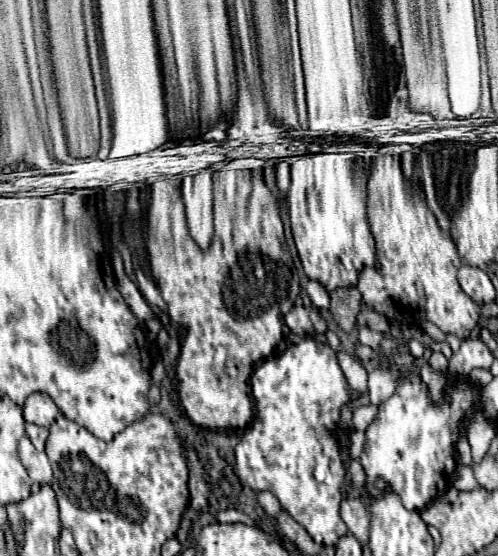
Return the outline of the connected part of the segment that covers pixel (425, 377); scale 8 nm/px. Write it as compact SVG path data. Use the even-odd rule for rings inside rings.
M428 363L422 365L420 377L422 377L422 381L428 387L430 403L432 405L440 405L442 403L442 397L444 397L444 391L446 391L446 385L448 385L448 377L444 373L434 373Z

